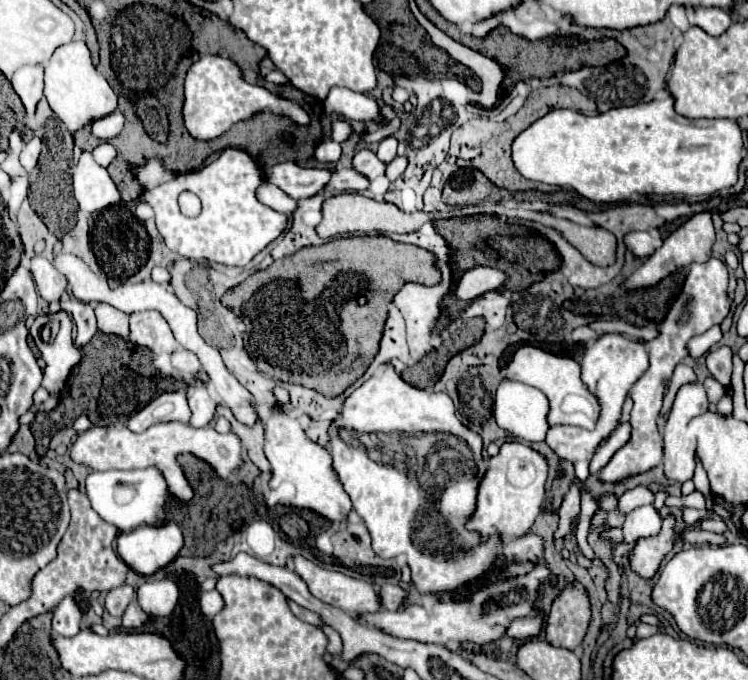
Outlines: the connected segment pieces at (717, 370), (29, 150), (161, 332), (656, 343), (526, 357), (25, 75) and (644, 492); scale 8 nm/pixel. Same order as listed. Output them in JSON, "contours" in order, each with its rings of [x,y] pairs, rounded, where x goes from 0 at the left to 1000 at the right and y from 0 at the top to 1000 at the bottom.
{"contours":[[[[960,509],[944,521],[944,538],[949,550],[965,565],[976,565],[976,550],[979,550],[979,515],[976,509]]],[[[45,203],[43,209],[37,209],[37,212],[35,212],[35,218],[32,218],[32,226],[27,229],[27,238],[29,238],[29,244],[35,247],[35,253],[40,253],[40,250],[48,244],[48,235],[51,235],[53,218],[56,218],[56,209],[53,209],[53,203]]],[[[179,459],[174,462],[174,479],[176,503],[203,515],[206,521],[230,521],[238,512],[225,474],[211,459]]],[[[949,379],[941,388],[925,388],[922,400],[914,412],[912,429],[904,435],[893,462],[880,476],[880,494],[864,506],[866,521],[869,521],[869,541],[856,553],[856,559],[842,574],[842,585],[848,591],[848,600],[842,606],[845,641],[842,641],[840,653],[834,653],[834,659],[829,659],[818,671],[818,676],[805,688],[805,694],[802,694],[805,706],[824,709],[829,703],[837,703],[837,700],[845,700],[853,694],[864,694],[885,679],[885,641],[880,635],[877,618],[880,618],[880,606],[885,600],[888,571],[898,553],[901,538],[920,524],[920,500],[925,494],[941,491],[955,476],[965,476],[965,471],[976,459],[976,450],[979,450],[979,441],[973,435],[971,388],[960,379]]],[[[695,509],[684,529],[671,541],[674,559],[690,559],[706,568],[719,571],[733,585],[733,624],[759,624],[759,626],[775,626],[781,632],[791,632],[797,626],[797,618],[802,615],[802,591],[791,576],[786,576],[783,565],[775,559],[775,532],[762,524],[738,521],[722,509]]],[[[29,97],[13,118],[21,138],[33,159],[33,175],[41,175],[47,169],[48,156],[56,138],[56,97]]],[[[848,715],[842,721],[837,721],[832,729],[829,729],[829,753],[840,756],[845,753],[848,747],[853,744],[861,744],[861,741],[874,741],[874,724],[866,718],[866,715]]]]}

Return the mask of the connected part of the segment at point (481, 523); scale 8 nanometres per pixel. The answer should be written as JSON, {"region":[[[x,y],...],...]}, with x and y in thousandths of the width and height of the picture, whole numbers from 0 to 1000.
{"region":[[[674,650],[663,671],[652,674],[652,691],[642,706],[636,750],[626,762],[626,779],[642,785],[642,794],[666,785],[671,794],[695,791],[709,782],[714,765],[722,756],[722,744],[730,729],[733,676],[698,650]]]}

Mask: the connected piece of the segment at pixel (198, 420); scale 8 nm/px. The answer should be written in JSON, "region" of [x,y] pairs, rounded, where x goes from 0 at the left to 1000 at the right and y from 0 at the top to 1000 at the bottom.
{"region":[[[275,565],[251,571],[251,594],[257,603],[251,626],[270,629],[270,626],[281,624],[281,618],[286,615],[286,606],[289,606],[289,591],[283,588]]]}

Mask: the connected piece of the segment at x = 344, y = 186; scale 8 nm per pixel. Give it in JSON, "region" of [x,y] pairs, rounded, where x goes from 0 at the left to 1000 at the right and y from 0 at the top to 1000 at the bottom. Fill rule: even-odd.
{"region":[[[468,241],[468,244],[455,244],[455,250],[447,250],[439,274],[455,282],[484,282],[495,274],[495,265],[489,259],[481,259],[481,253],[476,253],[476,247],[471,247]]]}

